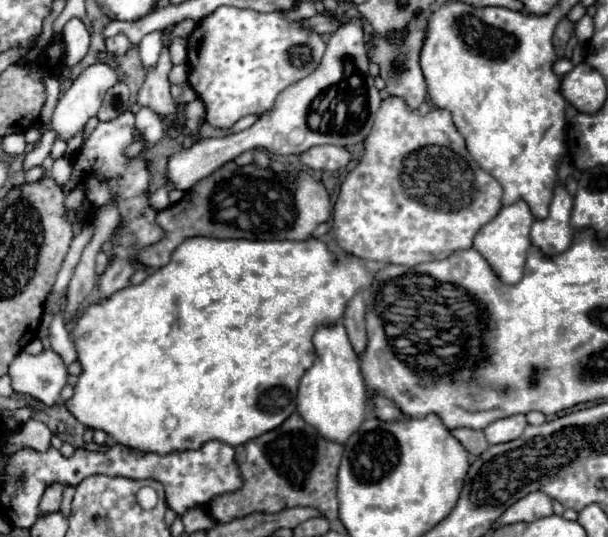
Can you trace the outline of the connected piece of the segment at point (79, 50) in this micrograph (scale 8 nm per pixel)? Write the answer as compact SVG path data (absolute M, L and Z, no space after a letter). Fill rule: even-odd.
M71 18L63 28L63 40L67 44L63 64L75 66L87 54L87 48L89 48L89 32L85 24L79 18Z

